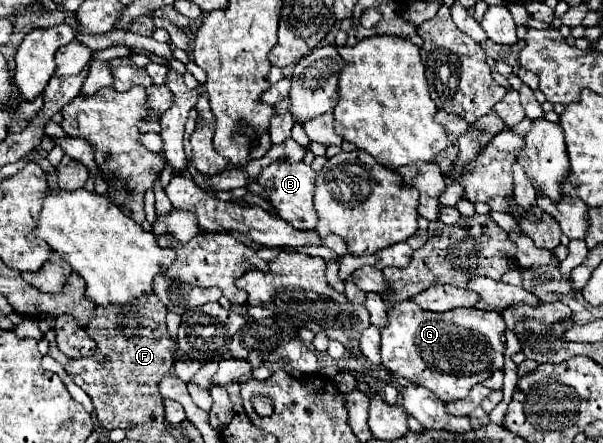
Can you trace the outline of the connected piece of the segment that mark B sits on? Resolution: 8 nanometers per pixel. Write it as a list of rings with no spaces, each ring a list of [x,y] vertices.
[[[275,162],[271,166],[267,166],[265,170],[261,170],[259,180],[263,182],[263,186],[267,186],[267,196],[271,200],[271,204],[275,206],[277,214],[287,220],[293,228],[297,230],[314,230],[317,223],[317,215],[311,204],[311,192],[315,186],[315,170],[311,166],[307,166],[305,162],[299,164],[287,164],[287,162]]]

